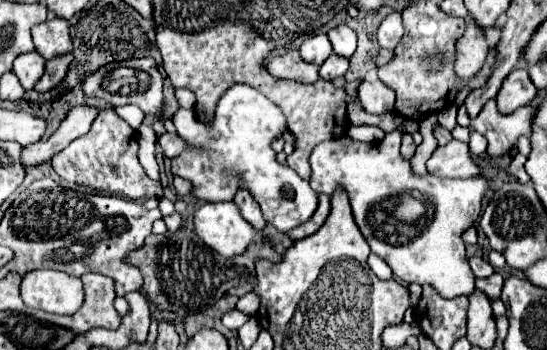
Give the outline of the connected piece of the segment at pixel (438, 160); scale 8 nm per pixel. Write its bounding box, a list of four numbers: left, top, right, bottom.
[428,140,480,178]

